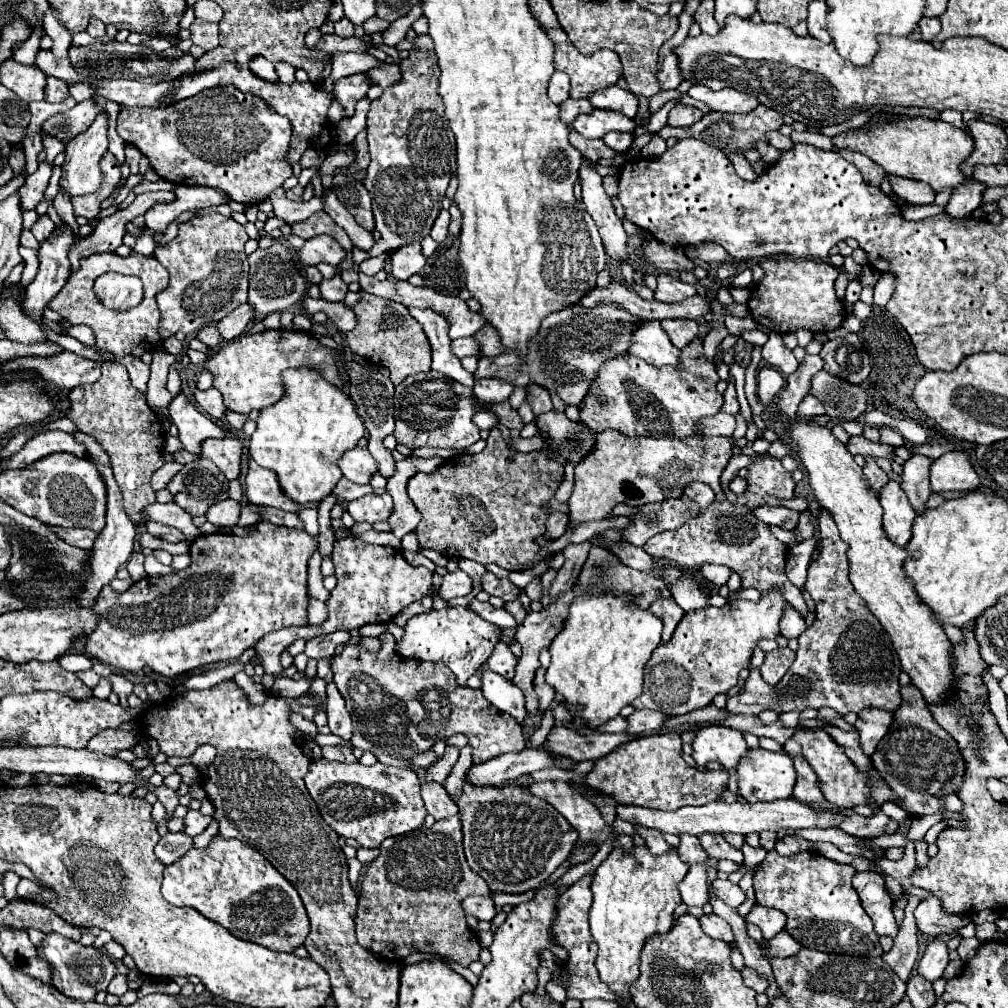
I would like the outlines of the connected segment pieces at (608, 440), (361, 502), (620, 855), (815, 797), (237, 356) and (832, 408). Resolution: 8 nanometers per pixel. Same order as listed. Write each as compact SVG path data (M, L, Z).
M595 431L593 435L593 451L575 467L575 487L573 495L567 501L569 505L569 521L573 525L585 523L585 521L599 521L607 519L617 503L629 503L629 505L645 505L645 503L663 503L665 499L675 499L677 495L683 495L685 487L693 481L701 481L713 487L715 501L722 503L725 493L719 485L719 475L727 467L727 461L731 459L731 445L737 443L741 447L747 445L747 439L733 439L733 437L705 437L705 439L655 439L655 437L629 437L621 435L619 431Z
M373 493L373 495L365 495L365 497L349 503L347 511L355 521L375 523L375 521L389 519L389 515L393 511L393 501L391 501L389 493L381 493L381 495Z
M645 845L633 847L631 855L623 851L613 851L609 857L597 867L591 883L593 891L593 905L589 911L589 925L595 943L599 945L599 955L595 959L595 967L599 971L601 981L617 995L617 1003L627 1007L629 1003L629 987L639 977L639 955L643 945L653 935L667 935L673 925L673 911L681 903L679 897L679 883L685 879L689 867L677 857L677 851L669 851L667 855L653 857Z
M795 757L795 771L797 771L797 785L793 789L793 797L803 803L823 803L825 797L821 795L821 785L817 783L815 771L803 757Z
M275 329L261 333L247 333L237 341L223 345L217 353L209 357L205 369L213 373L213 387L221 391L225 407L237 413L249 413L253 409L261 411L273 403L277 403L285 395L285 385L281 373L289 367L311 367L323 375L325 381L345 389L343 371L339 367L339 353L321 345L307 331L293 329Z
M819 371L813 377L811 393L821 399L829 417L837 417L843 421L861 417L867 407L867 393L859 385L841 381L827 371Z

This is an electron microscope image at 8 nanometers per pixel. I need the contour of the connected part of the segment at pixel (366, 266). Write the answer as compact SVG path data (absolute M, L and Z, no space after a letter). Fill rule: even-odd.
M383 255L365 259L363 263L359 263L359 271L363 271L365 275L375 275L377 271L381 271L381 267L383 267Z

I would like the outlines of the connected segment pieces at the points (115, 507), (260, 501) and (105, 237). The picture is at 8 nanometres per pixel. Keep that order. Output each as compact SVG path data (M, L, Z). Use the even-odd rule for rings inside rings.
M87 455L87 459L89 459L91 463L95 463L95 467L97 467L97 471L99 471L99 475L103 477L105 487L107 487L107 515L105 515L107 525L105 525L105 529L99 533L99 537L97 537L93 549L91 549L91 555L93 555L93 557L91 557L89 565L91 565L91 573L93 573L93 575L89 577L89 581L85 583L85 587L81 589L81 593L77 595L77 603L83 605L83 607L91 607L93 601L95 601L95 597L97 597L97 593L101 591L101 587L107 585L107 583L111 583L111 579L115 579L117 569L119 569L123 563L129 561L129 557L131 557L131 553L133 553L131 543L133 543L133 539L135 539L135 525L133 525L133 521L127 517L127 513L125 513L125 509L123 509L121 489L119 489L117 481L113 479L113 469L111 469L109 465L97 463L91 455Z
M249 459L249 471L245 477L245 497L255 505L269 505L283 511L297 511L299 505L287 499L277 483L277 475L269 469L259 467Z
M149 191L137 195L137 199L125 207L113 213L111 217L103 217L101 223L95 227L95 231L87 237L79 237L71 249L69 249L69 261L71 261L71 273L77 271L79 261L95 255L95 253L113 253L121 243L125 231L125 223L135 219L137 215L143 215L149 207L155 203L169 203L175 199L173 191Z

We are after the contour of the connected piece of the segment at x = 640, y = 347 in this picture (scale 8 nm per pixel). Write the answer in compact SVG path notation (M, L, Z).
M659 321L641 323L637 331L633 333L629 355L635 355L643 359L645 363L651 363L653 367L681 367L679 355L681 351L669 343L669 337L665 331L661 331Z

